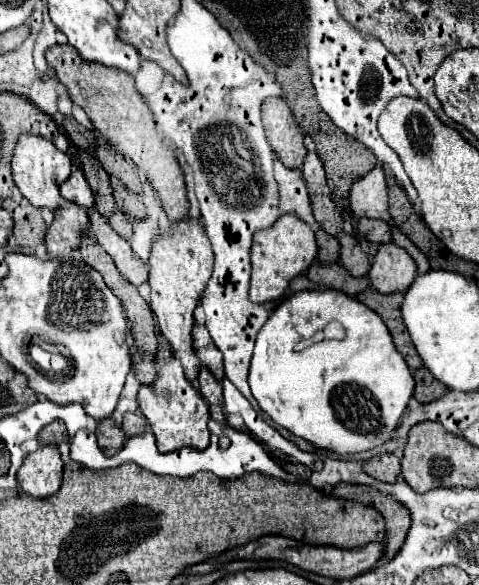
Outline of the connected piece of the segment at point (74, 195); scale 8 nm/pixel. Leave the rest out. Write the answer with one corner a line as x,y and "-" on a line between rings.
73,166
71,178
69,178
67,182
63,182
59,188
61,188
61,196
63,196
65,200
69,200
69,202
73,202
73,204
77,204
77,206
83,206
83,208
87,208
87,210
89,210
89,208
95,208
93,192
91,192
91,188
89,188
83,172
81,172
77,166

